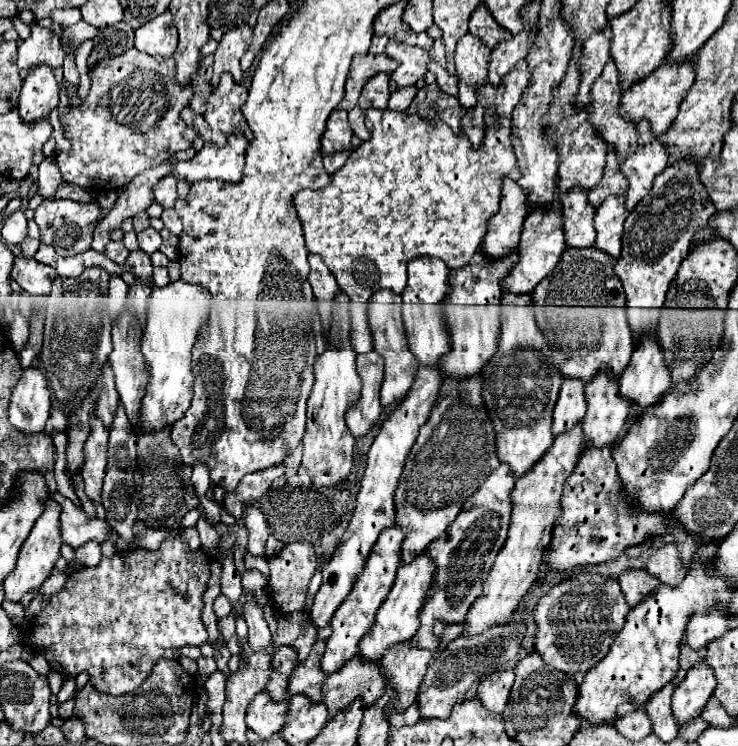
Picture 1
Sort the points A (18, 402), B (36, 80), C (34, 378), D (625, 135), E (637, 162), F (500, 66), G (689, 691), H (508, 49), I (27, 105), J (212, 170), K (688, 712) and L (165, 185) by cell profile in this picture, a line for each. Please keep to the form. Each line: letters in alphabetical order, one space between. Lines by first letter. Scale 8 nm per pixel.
A C
B I
D
E
F H
G K
J
L

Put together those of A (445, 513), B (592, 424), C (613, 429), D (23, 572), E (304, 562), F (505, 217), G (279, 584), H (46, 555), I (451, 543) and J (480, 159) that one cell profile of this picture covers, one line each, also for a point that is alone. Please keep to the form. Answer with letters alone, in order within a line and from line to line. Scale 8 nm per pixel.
A
B C
D H
E G
F
I
J

